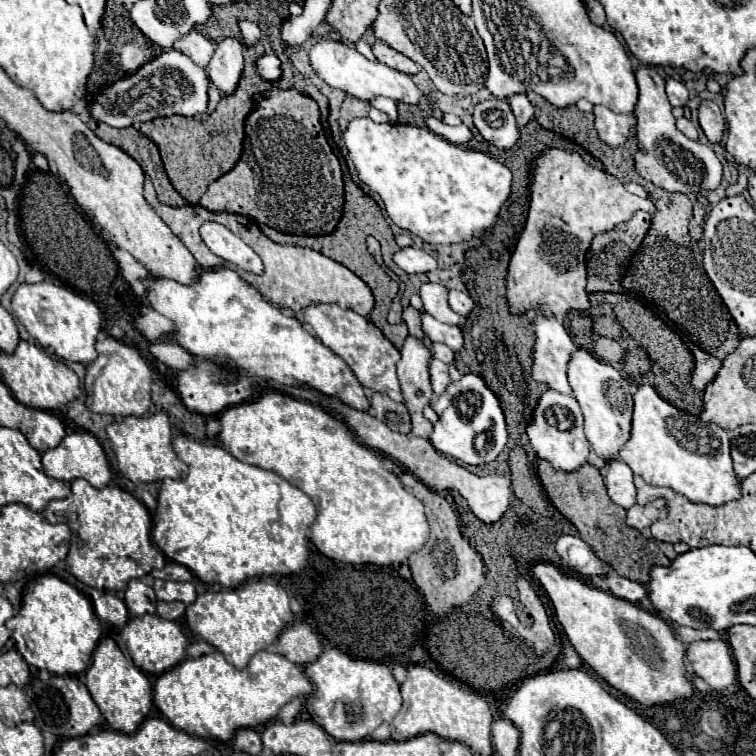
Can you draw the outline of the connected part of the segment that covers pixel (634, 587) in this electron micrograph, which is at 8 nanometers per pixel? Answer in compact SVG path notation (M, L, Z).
M609 573L607 577L603 577L605 585L609 587L609 591L625 601L631 601L631 603L639 603L641 599L647 599L647 587L641 585L641 583L635 583L635 581L629 581L617 573Z

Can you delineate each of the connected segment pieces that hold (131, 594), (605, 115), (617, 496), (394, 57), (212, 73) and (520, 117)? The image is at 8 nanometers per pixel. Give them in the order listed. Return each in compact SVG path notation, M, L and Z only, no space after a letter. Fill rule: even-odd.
M131 579L125 591L125 605L133 617L143 617L145 613L155 613L157 597L151 583L141 579Z
M595 105L595 129L599 139L609 147L621 147L631 135L635 135L635 113L617 115L603 105Z
M615 459L607 465L607 477L605 477L607 493L613 503L617 503L623 509L629 509L635 505L635 485L633 485L633 471L623 461Z
M375 41L375 43L371 45L371 49L373 49L373 55L377 57L377 61L381 61L381 63L385 63L385 65L401 71L401 73L415 75L415 73L419 71L419 65L417 65L417 63L413 63L409 57L401 55L399 51L391 49L391 47L389 47L387 43L383 43L383 41Z
M223 39L207 65L207 75L219 93L231 95L237 89L239 75L243 73L243 47L237 39Z
M523 93L521 95L513 95L509 99L509 105L511 105L513 113L515 113L515 119L517 119L519 127L527 125L533 119L533 105L529 103L527 95L523 95Z

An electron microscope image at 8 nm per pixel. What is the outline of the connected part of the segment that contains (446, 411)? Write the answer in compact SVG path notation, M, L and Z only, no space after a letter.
M469 373L463 375L461 381L451 383L447 391L431 407L439 415L439 419L429 441L439 453L459 459L467 465L485 465L495 461L507 445L503 411L499 407L497 397L487 389L485 381L479 375Z

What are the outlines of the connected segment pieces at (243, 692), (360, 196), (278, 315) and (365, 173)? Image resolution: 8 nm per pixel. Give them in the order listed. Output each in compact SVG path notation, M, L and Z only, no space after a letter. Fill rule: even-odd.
M215 651L199 659L185 659L159 675L153 701L177 729L203 737L205 741L229 741L237 729L269 723L293 697L307 697L311 691L313 685L303 667L287 661L283 655L259 651L249 667L239 671Z
M345 169L345 175L343 175L343 177L345 177L345 211L343 211L343 219L341 219L341 223L339 223L339 229L335 229L335 233L325 235L325 237L301 237L301 235L285 235L285 233L279 233L279 231L271 229L271 227L267 227L267 225L261 225L261 231L263 231L269 239L273 239L275 243L281 243L281 245L297 245L297 247L309 247L309 249L313 249L313 251L319 251L319 253L323 253L325 257L329 257L329 259L333 259L333 261L345 265L345 267L351 269L355 275L359 275L359 277L369 285L373 297L375 297L375 307L373 307L369 319L371 319L371 321L381 329L381 333L399 349L399 347L403 345L403 339L409 335L409 333L407 333L407 325L405 325L405 323L401 323L401 325L389 325L387 319L385 319L387 313L389 313L389 309L391 309L391 301L393 301L393 297L397 295L397 283L395 283L395 281L375 263L375 259L367 253L365 237L367 237L367 235L377 237L379 243L381 243L381 251L383 251L383 261L385 261L385 265L387 265L389 269L393 269L397 275L403 275L403 281L405 281L405 285L407 285L405 299L407 299L409 295L413 295L413 293L419 293L419 285L421 285L423 281L427 281L427 277L425 277L425 275L405 275L405 273L393 263L393 253L397 253L399 247L397 247L397 243L395 243L395 239L393 239L391 227L387 225L387 221L385 221L385 217L383 217L379 205L375 203L373 197L369 197L367 193L363 193L363 191L353 183L353 179L351 179L351 175L349 175L347 169Z
M229 267L201 269L195 285L153 275L147 275L145 281L149 281L147 301L157 313L173 321L173 339L177 345L199 357L189 369L177 373L177 391L189 411L215 417L227 407L253 399L261 381L309 387L359 411L371 407L351 367L317 337L307 333L301 321L287 317L277 305L269 303L237 271Z
M363 117L363 119L353 119L349 123L349 129L343 133L343 141L347 143L359 179L369 189L381 195L393 223L433 245L437 243L453 245L461 241L471 241L475 231L487 229L495 223L501 205L507 201L511 193L513 177L505 165L487 157L485 153L459 149L455 143L449 143L443 137L423 127L391 125L391 123L377 125L369 117ZM459 189L467 189L467 197L465 197L467 201L459 197Z

